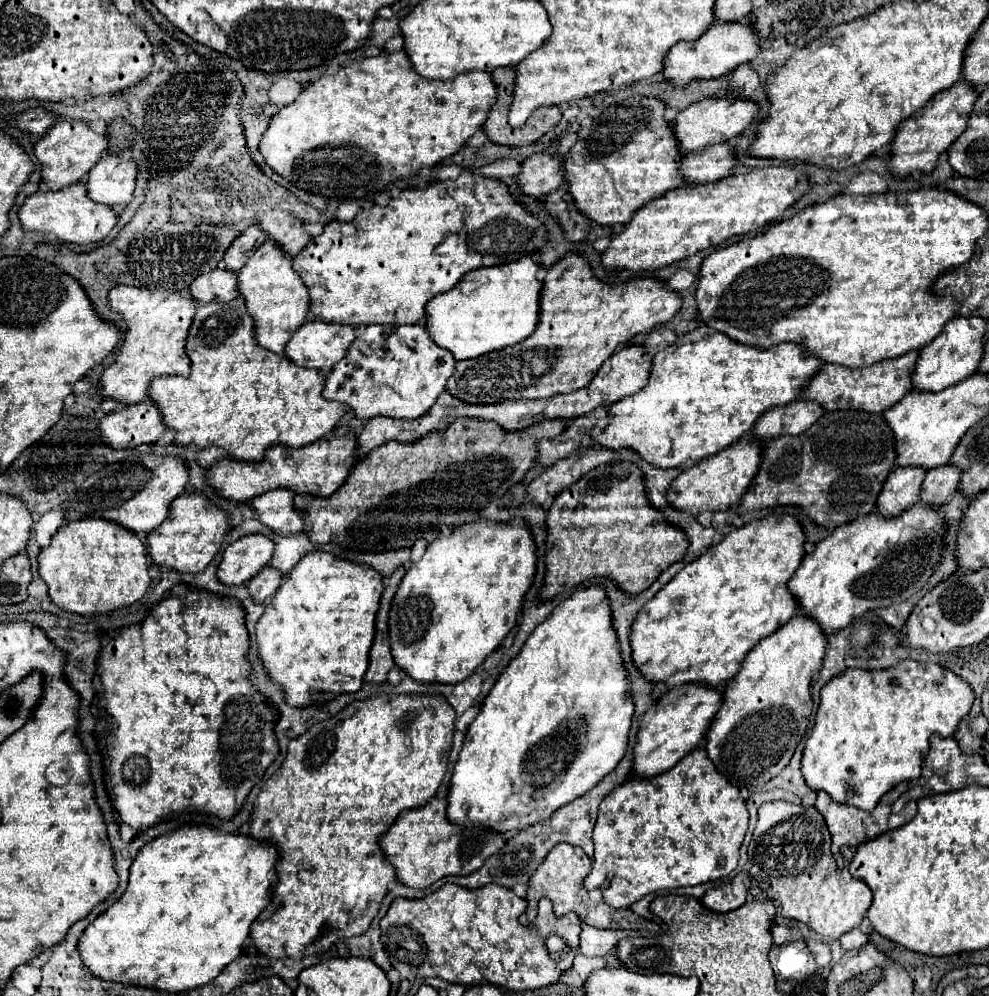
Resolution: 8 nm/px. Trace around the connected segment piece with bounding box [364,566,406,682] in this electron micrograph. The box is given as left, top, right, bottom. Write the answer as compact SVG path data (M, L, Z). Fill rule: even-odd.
M400 566L394 570L394 574L386 582L386 590L382 594L380 610L376 616L376 638L374 638L374 644L370 648L370 666L368 666L366 676L364 676L366 682L384 682L386 674L394 666L392 650L388 644L388 612L390 612L392 596L396 594L396 588L400 586L400 580L404 578L404 574L406 574L406 568Z

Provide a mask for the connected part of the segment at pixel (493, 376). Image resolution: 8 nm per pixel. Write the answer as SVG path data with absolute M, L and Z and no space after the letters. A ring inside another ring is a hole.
M568 252L562 260L548 268L544 276L544 288L540 298L540 322L534 334L516 346L508 346L496 352L482 354L478 358L462 360L456 364L452 380L448 380L446 390L470 404L494 404L518 398L550 398L556 394L568 394L584 388L604 364L606 358L614 354L620 344L626 344L634 334L650 332L654 326L668 322L682 308L682 296L666 288L664 280L658 278L630 278L620 284L606 284L592 276L590 262L576 252Z

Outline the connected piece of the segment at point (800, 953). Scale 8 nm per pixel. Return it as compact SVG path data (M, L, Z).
M804 940L772 946L770 964L778 980L806 980L816 974L818 966L812 952L806 948Z

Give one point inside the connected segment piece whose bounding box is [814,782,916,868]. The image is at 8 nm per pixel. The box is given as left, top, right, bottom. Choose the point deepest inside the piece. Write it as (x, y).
(849, 826)

